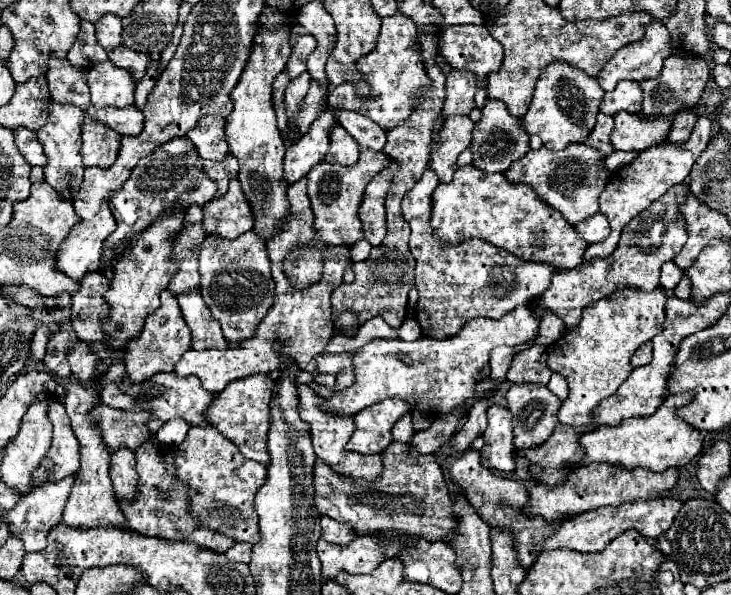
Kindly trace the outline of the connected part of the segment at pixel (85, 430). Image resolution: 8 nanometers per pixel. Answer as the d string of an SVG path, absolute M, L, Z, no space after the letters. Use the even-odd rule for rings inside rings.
M72 379L66 381L64 385L64 407L68 411L70 417L70 427L80 443L80 469L76 473L76 481L74 487L70 491L66 509L64 509L64 517L62 523L64 525L74 525L74 527L96 527L96 525L106 525L106 523L114 523L118 527L124 527L124 517L122 511L116 505L114 499L114 489L112 489L112 481L108 475L110 469L110 453L106 451L100 427L98 427L98 419L94 419L90 413L94 409L94 405L98 405L98 397L100 397L100 385L94 383L90 387L84 387L80 383L74 383Z

